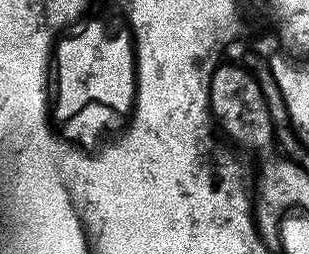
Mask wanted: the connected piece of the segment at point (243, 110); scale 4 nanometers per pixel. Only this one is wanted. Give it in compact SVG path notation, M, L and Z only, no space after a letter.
M239 62L220 63L211 79L211 115L220 133L227 132L228 141L236 140L251 152L263 152L276 143L273 122L257 78Z

